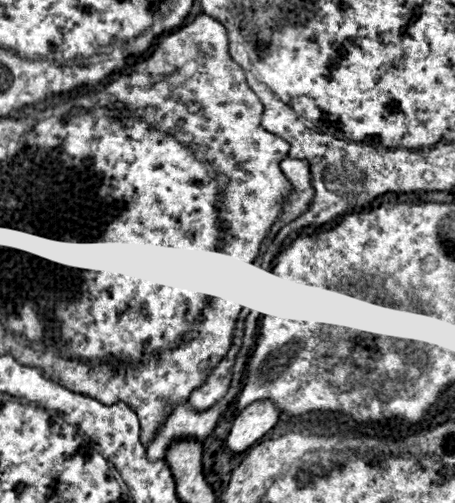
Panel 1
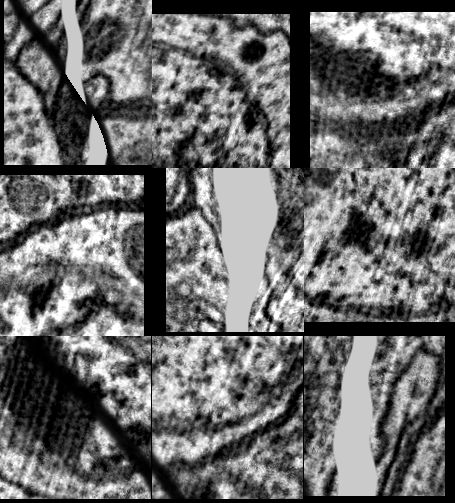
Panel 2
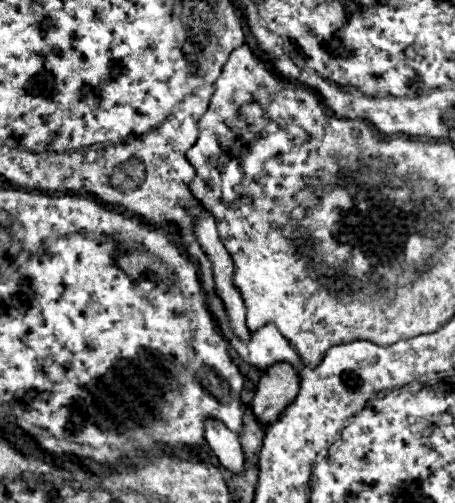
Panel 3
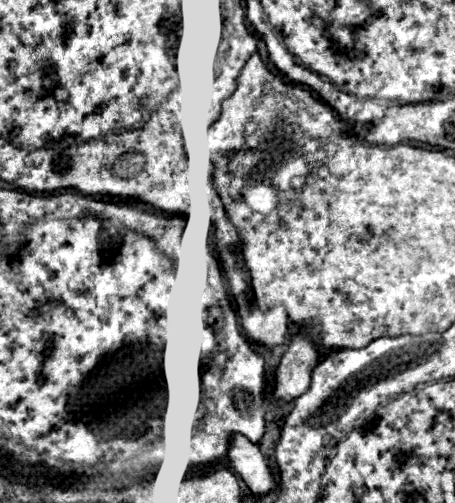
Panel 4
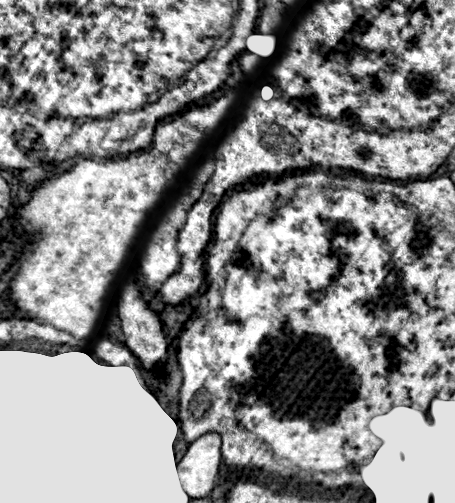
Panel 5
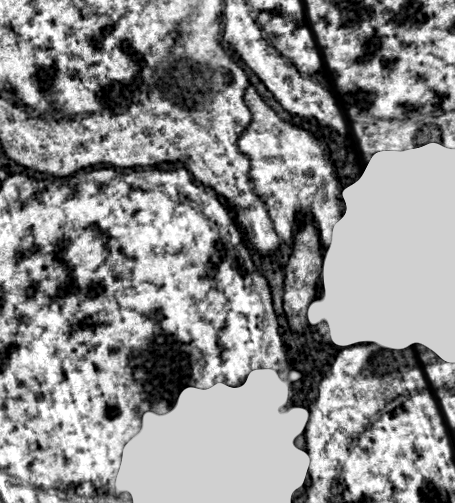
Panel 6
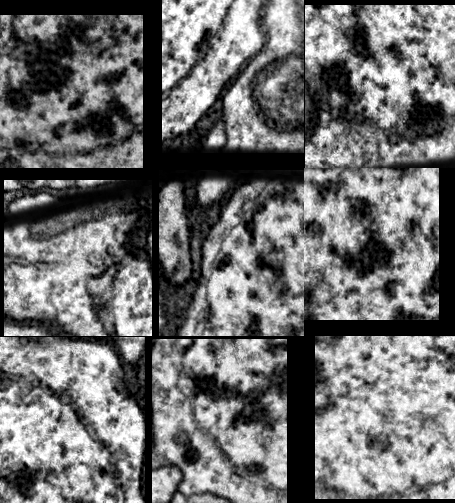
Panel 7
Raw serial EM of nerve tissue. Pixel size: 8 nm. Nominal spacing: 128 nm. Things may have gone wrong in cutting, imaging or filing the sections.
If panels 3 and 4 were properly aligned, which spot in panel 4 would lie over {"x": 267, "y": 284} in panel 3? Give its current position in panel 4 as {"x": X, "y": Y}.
{"x": 276, "y": 285}

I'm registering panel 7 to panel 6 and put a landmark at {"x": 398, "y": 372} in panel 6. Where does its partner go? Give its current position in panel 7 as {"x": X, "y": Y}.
{"x": 57, "y": 360}

